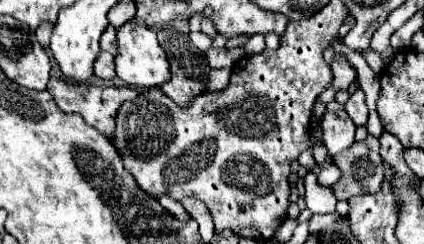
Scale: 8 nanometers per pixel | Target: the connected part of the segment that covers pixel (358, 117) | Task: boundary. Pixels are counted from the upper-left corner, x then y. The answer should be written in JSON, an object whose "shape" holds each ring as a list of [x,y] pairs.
{"shape":[[[356,89],[350,99],[346,101],[344,105],[346,113],[350,115],[350,119],[356,123],[356,125],[364,125],[366,119],[368,119],[368,107],[364,103],[364,91],[362,89]]]}

